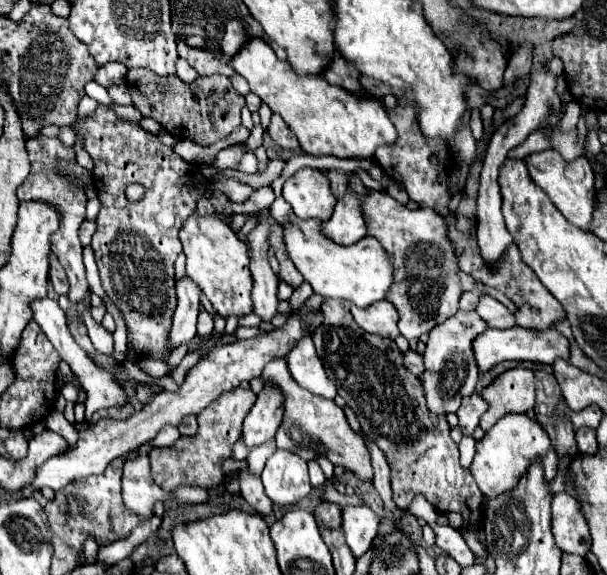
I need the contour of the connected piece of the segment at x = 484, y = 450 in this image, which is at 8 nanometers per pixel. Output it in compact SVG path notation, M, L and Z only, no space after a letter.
M510 414L506 418L500 418L492 430L486 432L486 436L476 444L476 456L470 466L470 472L480 488L480 492L486 498L496 498L498 494L512 490L518 484L520 474L526 472L534 460L542 460L546 480L552 480L558 470L558 458L554 454L554 448L550 450L550 438L546 438L546 432L542 426L538 426L536 420L530 420L526 414Z

